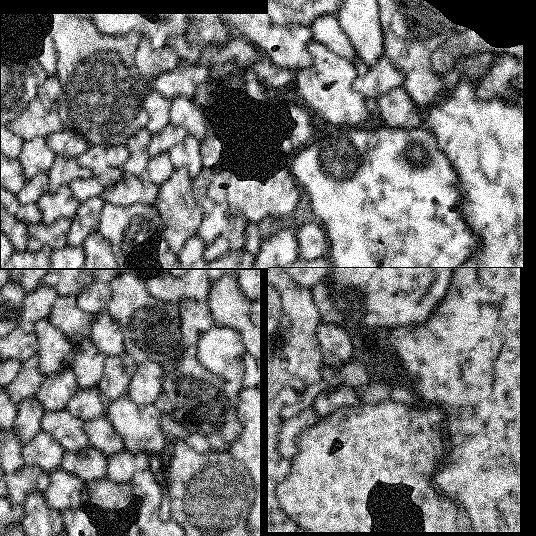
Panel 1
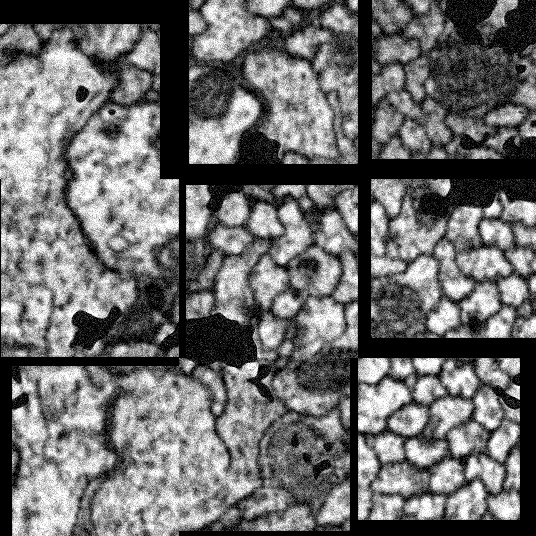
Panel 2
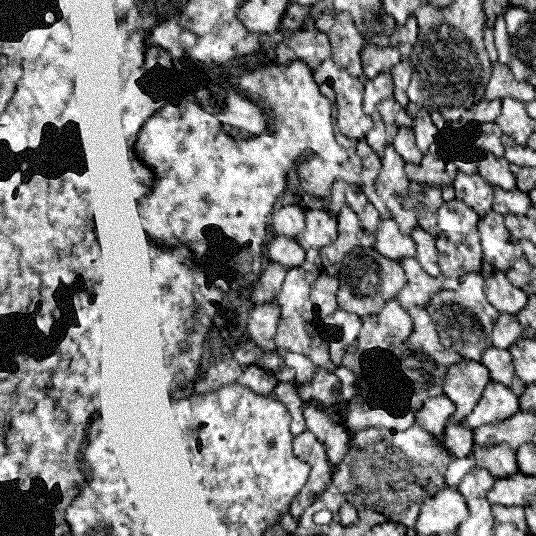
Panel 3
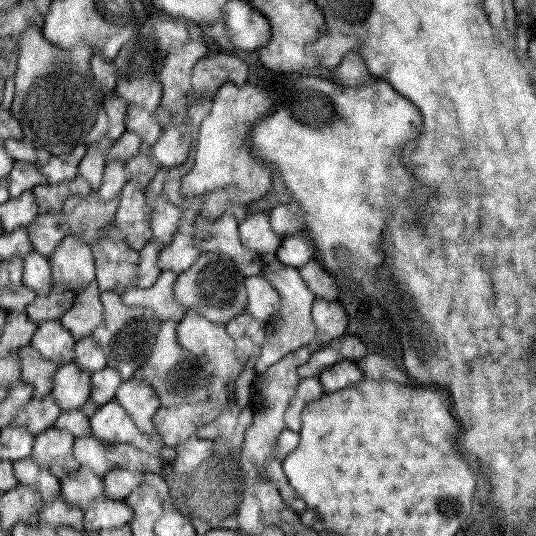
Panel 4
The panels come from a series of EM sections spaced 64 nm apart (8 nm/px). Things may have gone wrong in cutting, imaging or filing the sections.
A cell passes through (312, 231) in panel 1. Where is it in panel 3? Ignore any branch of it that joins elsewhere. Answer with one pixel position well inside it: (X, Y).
(289, 221)

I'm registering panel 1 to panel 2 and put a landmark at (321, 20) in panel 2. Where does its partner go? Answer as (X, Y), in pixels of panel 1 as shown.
(252, 57)

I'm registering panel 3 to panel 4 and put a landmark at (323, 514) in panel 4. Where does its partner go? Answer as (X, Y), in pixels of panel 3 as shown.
(274, 520)

